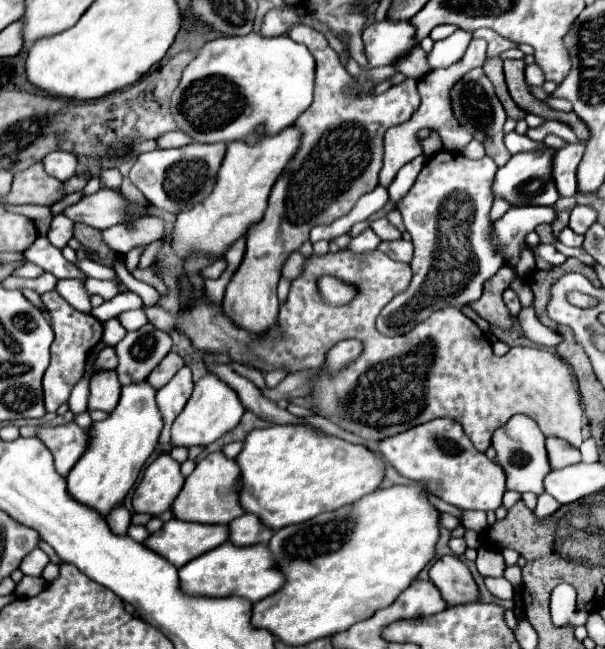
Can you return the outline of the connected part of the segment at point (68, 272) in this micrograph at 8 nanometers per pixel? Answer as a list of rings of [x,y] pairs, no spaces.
[[[38,236],[36,242],[24,252],[26,260],[38,264],[40,268],[44,268],[46,272],[54,274],[58,280],[64,278],[74,278],[74,280],[86,280],[86,274],[74,266],[72,262],[68,262],[62,252],[58,248],[54,248],[44,236]]]

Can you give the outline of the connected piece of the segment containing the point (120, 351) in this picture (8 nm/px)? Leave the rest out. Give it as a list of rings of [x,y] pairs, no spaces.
[[[146,324],[136,332],[128,332],[114,348],[118,356],[118,380],[122,386],[128,386],[148,378],[148,374],[170,352],[172,340],[164,330]]]

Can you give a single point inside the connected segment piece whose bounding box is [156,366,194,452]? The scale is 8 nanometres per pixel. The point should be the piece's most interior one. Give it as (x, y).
(171, 398)

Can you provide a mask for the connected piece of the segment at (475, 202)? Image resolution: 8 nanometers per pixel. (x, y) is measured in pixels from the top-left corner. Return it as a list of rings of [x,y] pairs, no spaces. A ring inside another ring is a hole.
[[[440,150],[434,154],[422,172],[418,174],[414,186],[410,192],[398,203],[398,210],[404,218],[404,226],[412,236],[414,244],[414,256],[410,262],[410,268],[414,272],[410,286],[394,296],[378,314],[376,318],[376,330],[384,336],[396,336],[396,334],[406,334],[410,332],[418,322],[426,320],[432,312],[454,306],[462,308],[464,304],[474,302],[476,298],[482,296],[482,284],[492,278],[494,272],[504,264],[502,256],[490,246],[490,226],[492,222],[488,220],[488,212],[492,206],[492,180],[496,174],[498,166],[490,156],[484,156],[480,160],[470,160],[462,154]]]

